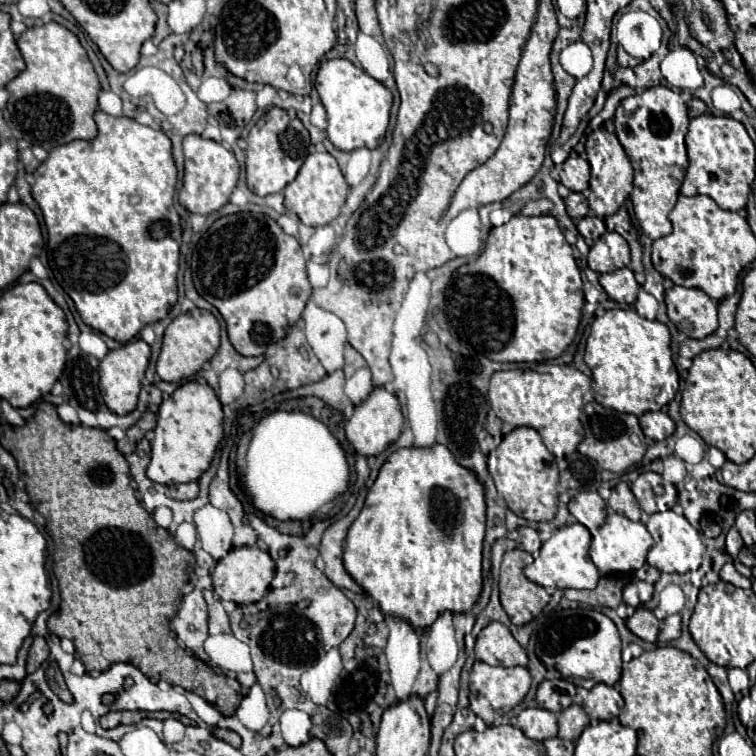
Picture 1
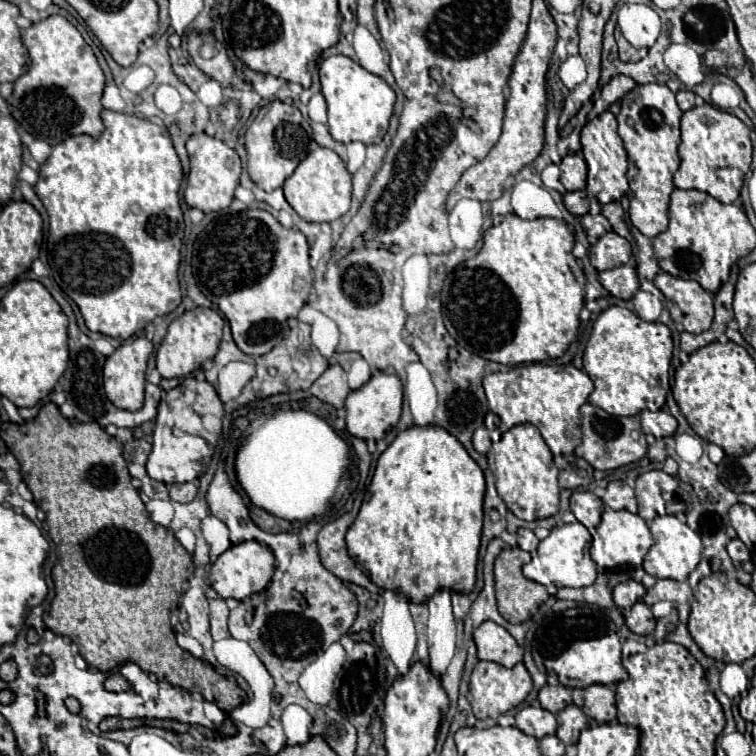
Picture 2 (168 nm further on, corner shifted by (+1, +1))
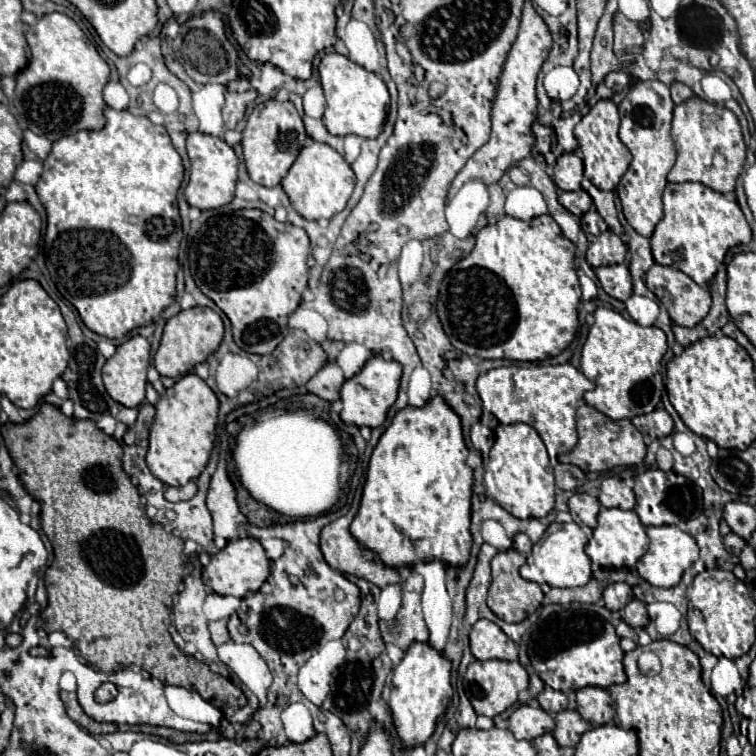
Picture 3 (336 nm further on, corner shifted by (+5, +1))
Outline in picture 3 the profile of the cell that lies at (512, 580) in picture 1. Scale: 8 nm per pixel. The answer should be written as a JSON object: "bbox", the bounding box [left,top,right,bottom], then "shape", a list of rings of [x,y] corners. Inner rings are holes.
{"bbox":[487,548,543,622],"shape":[[[513,548],[497,552],[491,560],[491,586],[487,594],[487,606],[505,622],[523,622],[529,614],[533,614],[541,602],[543,592],[537,582],[527,582],[519,576],[519,568],[525,564],[525,556]]]}

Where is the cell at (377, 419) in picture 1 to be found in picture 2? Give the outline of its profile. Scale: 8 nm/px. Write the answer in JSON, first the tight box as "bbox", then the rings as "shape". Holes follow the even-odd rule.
{"bbox":[345,372,403,442],"shape":[[[375,372],[365,386],[361,386],[359,390],[353,390],[345,400],[347,430],[361,440],[375,440],[375,442],[383,440],[387,430],[397,426],[401,418],[401,402],[403,402],[403,388],[399,378],[395,374]]]}

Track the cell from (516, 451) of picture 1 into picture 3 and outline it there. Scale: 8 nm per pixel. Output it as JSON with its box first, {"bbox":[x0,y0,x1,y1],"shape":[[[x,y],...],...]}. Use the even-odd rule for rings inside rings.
{"bbox":[485,424,555,518],"shape":[[[509,424],[495,430],[495,444],[485,468],[485,492],[515,518],[543,518],[555,506],[555,480],[541,436],[529,424]]]}

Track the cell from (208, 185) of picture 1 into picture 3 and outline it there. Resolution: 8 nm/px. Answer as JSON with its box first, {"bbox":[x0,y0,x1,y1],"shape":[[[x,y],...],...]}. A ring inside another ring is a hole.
{"bbox":[185,132,239,210],"shape":[[[193,132],[191,136],[187,136],[187,152],[191,160],[191,176],[185,188],[185,198],[189,206],[195,206],[199,210],[209,210],[209,208],[219,208],[229,204],[233,200],[237,168],[239,168],[239,160],[233,148],[225,144],[221,138],[203,132]]]}

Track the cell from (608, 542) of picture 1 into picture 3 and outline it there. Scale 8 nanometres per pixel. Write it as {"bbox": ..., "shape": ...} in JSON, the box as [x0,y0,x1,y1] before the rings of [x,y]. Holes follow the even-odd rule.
{"bbox":[580,508,649,571],"shape":[[[601,508],[599,510],[599,526],[589,528],[580,526],[588,537],[585,548],[591,560],[592,571],[597,568],[633,568],[635,562],[647,552],[649,538],[645,534],[645,526],[641,524],[635,510],[621,510],[621,508]]]}

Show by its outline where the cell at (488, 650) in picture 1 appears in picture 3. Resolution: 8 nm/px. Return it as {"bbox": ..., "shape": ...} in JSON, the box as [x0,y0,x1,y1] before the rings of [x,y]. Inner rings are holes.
{"bbox":[469,620,517,660],"shape":[[[491,620],[475,622],[469,638],[477,660],[517,660],[517,644]]]}

